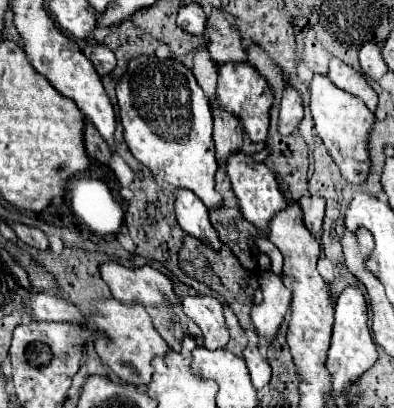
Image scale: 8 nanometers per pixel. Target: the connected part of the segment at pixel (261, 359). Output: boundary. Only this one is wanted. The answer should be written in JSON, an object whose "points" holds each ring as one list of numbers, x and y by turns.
{"points":[[246,347,244,349,244,361,246,361,246,367,250,371,252,385,260,391,270,381,270,371,272,371,266,357,260,355,258,347]]}

